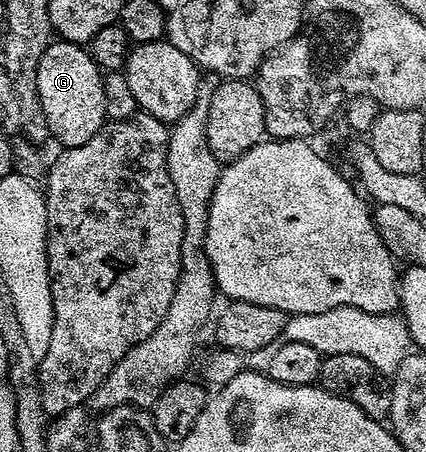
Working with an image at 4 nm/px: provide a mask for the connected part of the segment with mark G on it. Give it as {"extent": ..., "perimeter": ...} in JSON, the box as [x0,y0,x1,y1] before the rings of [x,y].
{"extent":[38,39,106,149],"perimeter":[[[59,39],[46,45],[38,67],[38,97],[50,136],[58,139],[63,149],[84,146],[101,130],[106,120],[103,79],[103,73],[81,43]]]}

